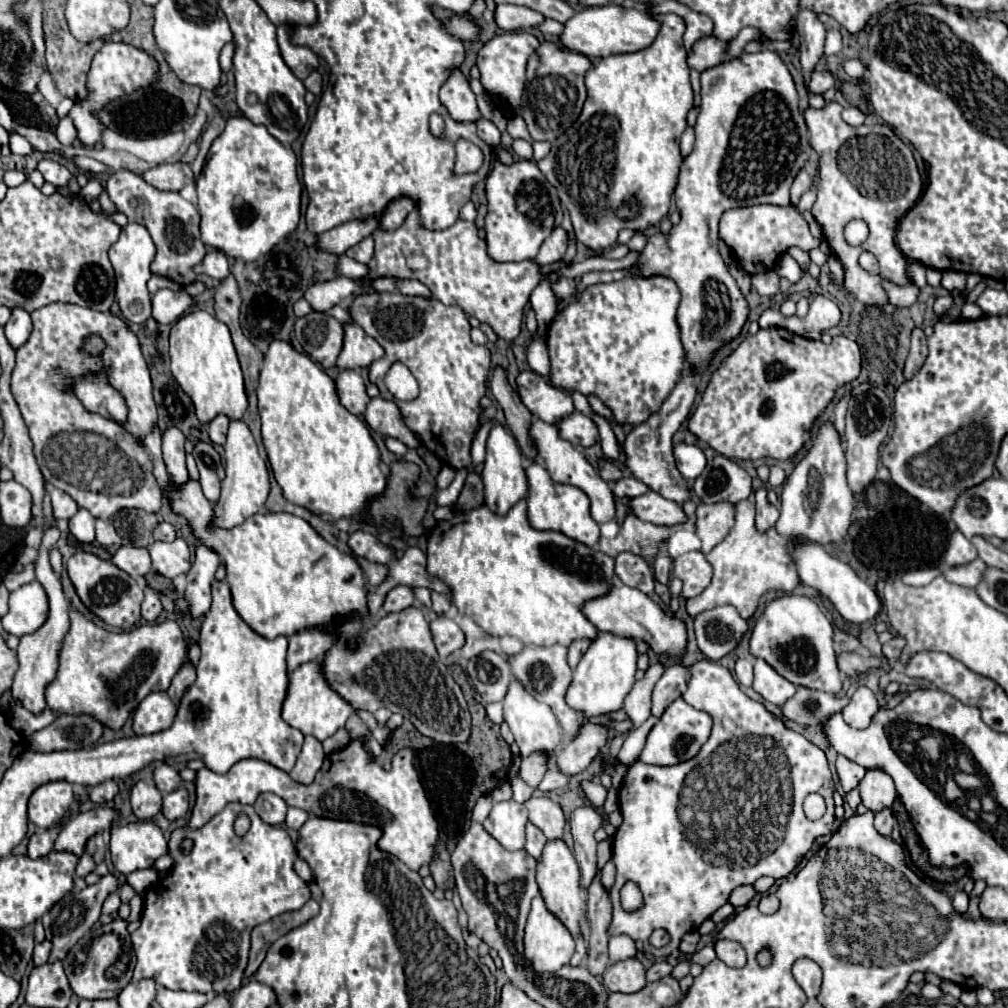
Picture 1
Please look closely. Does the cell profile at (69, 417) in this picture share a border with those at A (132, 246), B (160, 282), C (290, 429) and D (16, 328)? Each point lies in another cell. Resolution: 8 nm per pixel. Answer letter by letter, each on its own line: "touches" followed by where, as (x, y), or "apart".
A: touches (122, 317)
B: apart
C: apart
D: touches (30, 334)

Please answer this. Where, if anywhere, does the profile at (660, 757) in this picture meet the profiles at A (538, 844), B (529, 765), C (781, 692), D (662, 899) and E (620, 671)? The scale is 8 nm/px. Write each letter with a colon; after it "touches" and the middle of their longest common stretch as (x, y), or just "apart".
A: apart
B: apart
C: apart
D: touches (699, 749)
E: apart

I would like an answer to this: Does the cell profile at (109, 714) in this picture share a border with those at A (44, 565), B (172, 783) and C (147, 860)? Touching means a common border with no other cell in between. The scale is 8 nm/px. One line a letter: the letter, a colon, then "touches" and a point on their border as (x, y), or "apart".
A: touches (59, 657)
B: apart
C: apart

